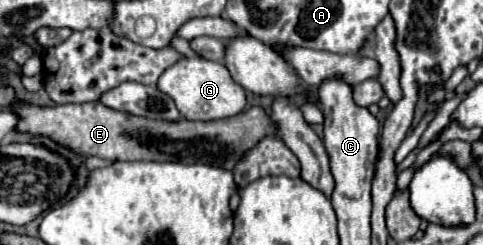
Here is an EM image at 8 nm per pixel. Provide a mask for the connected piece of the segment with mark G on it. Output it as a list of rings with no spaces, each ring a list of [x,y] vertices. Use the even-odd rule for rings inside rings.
[[[181,58],[159,78],[159,90],[173,98],[181,116],[187,120],[217,120],[243,112],[247,104],[245,90],[231,78],[225,64],[205,58]]]

